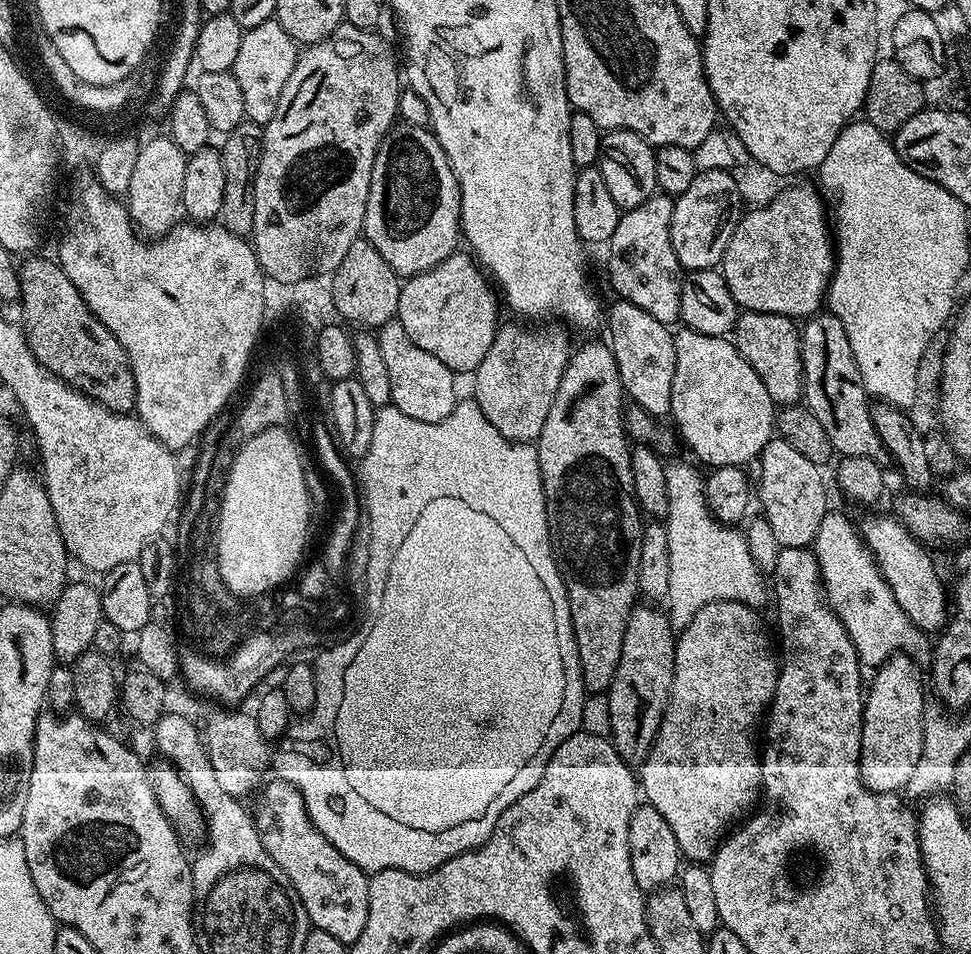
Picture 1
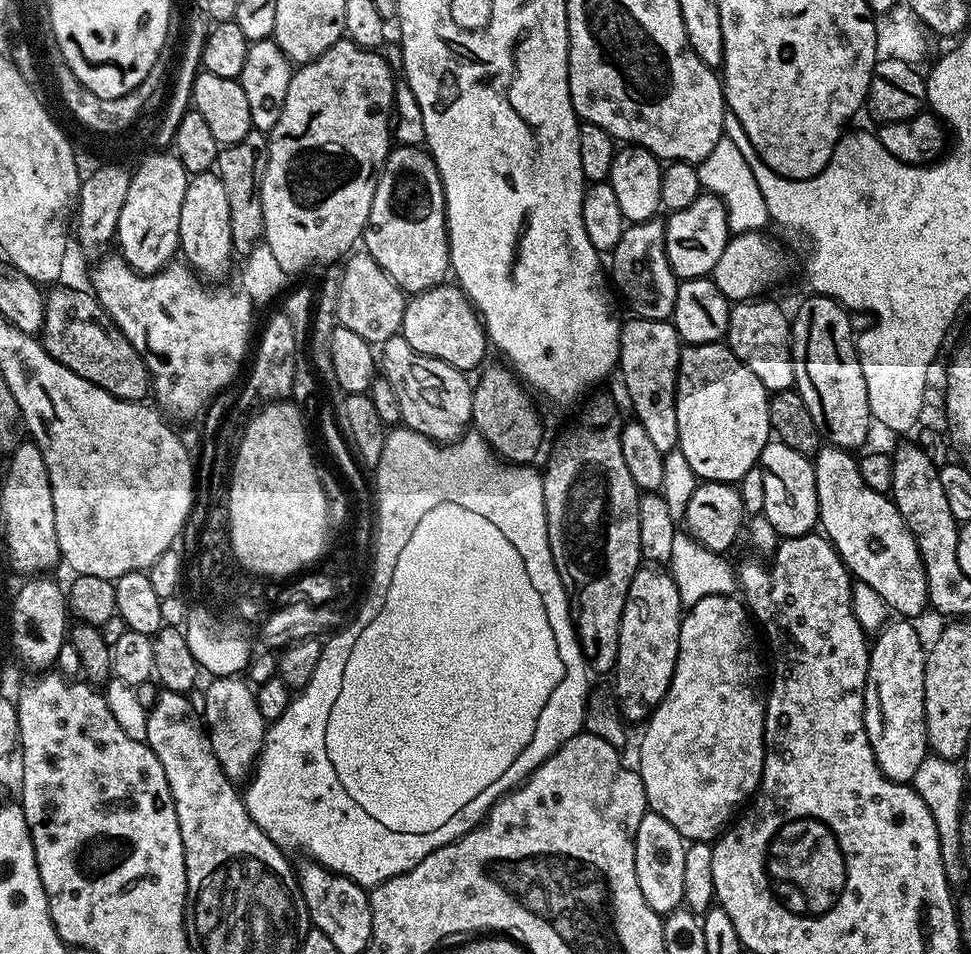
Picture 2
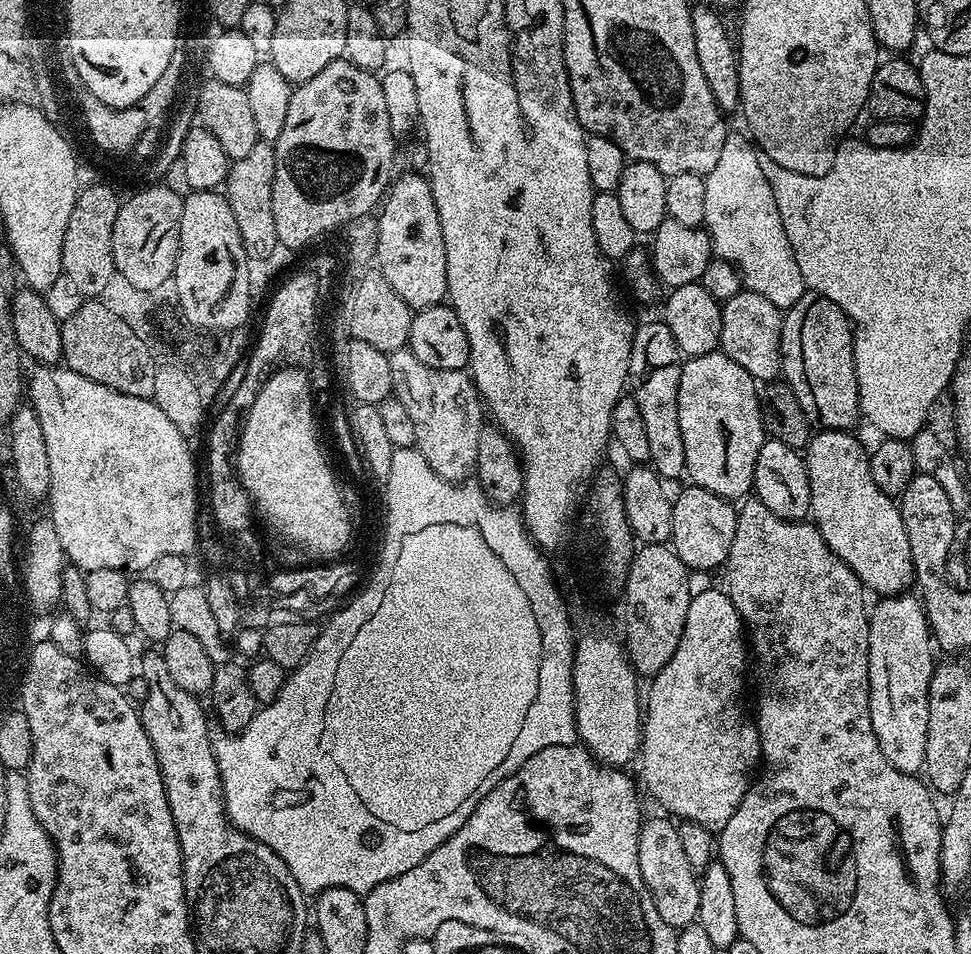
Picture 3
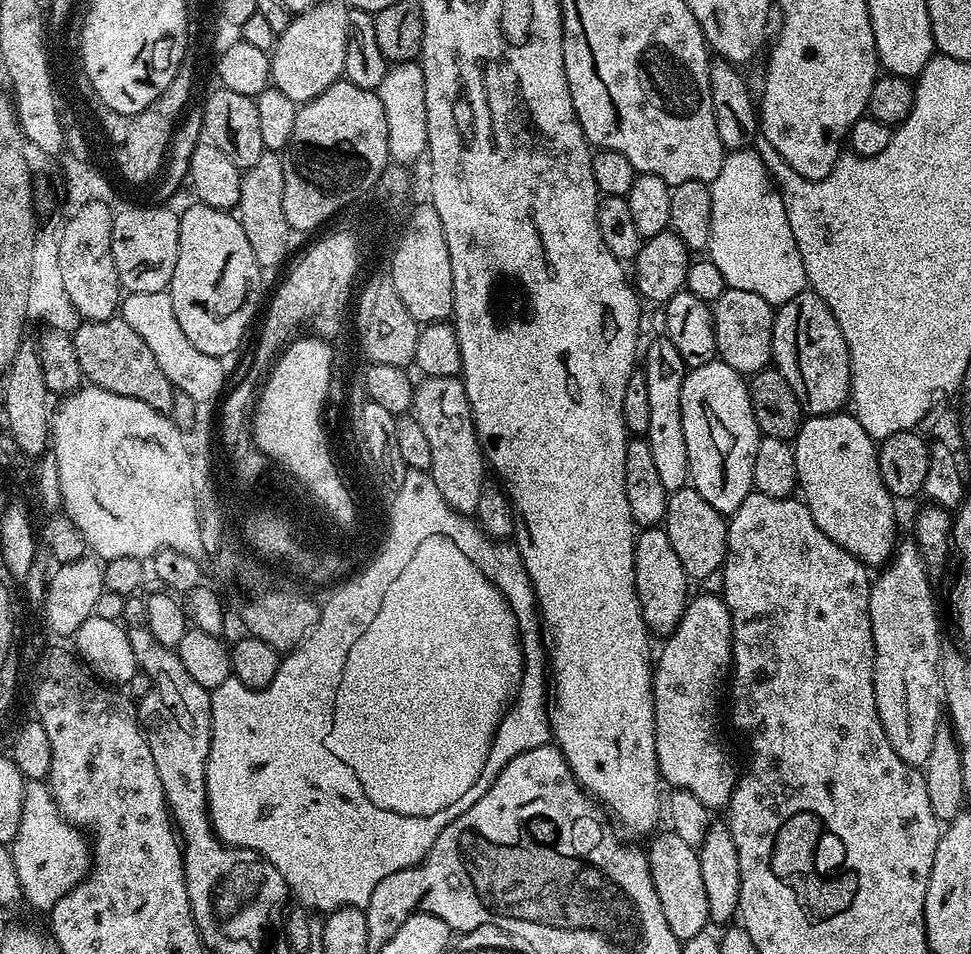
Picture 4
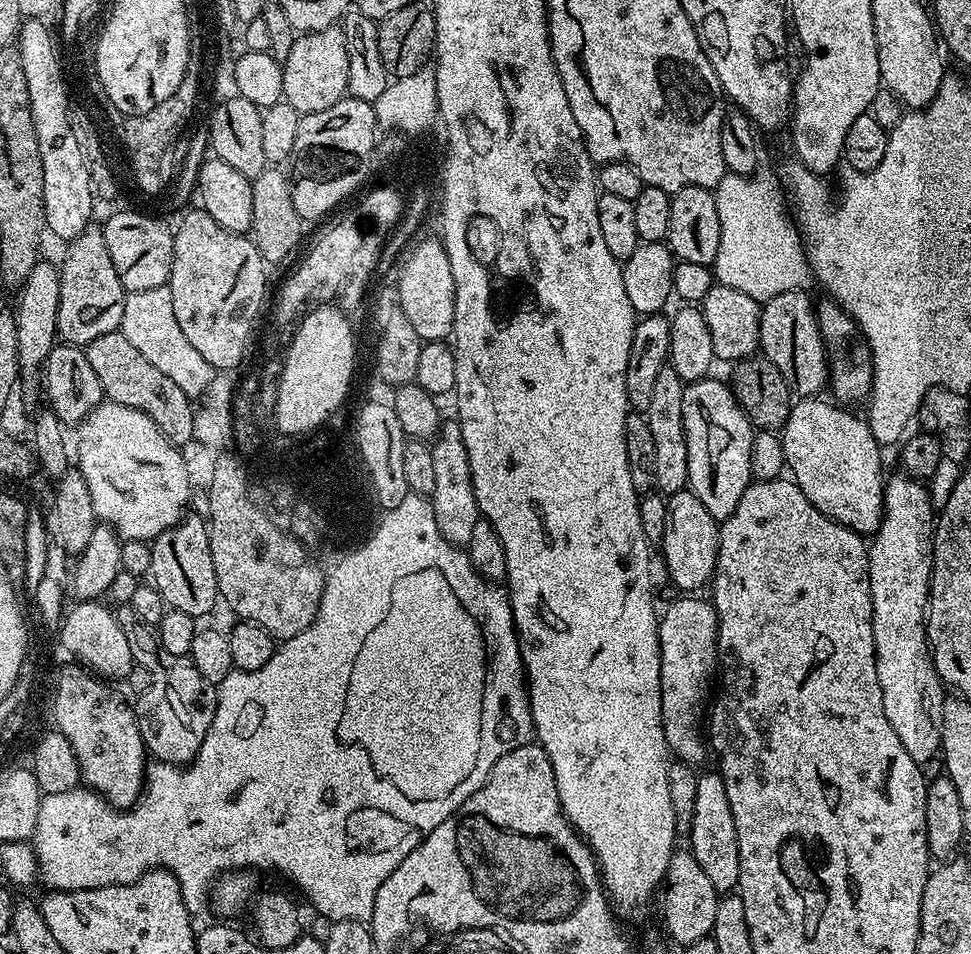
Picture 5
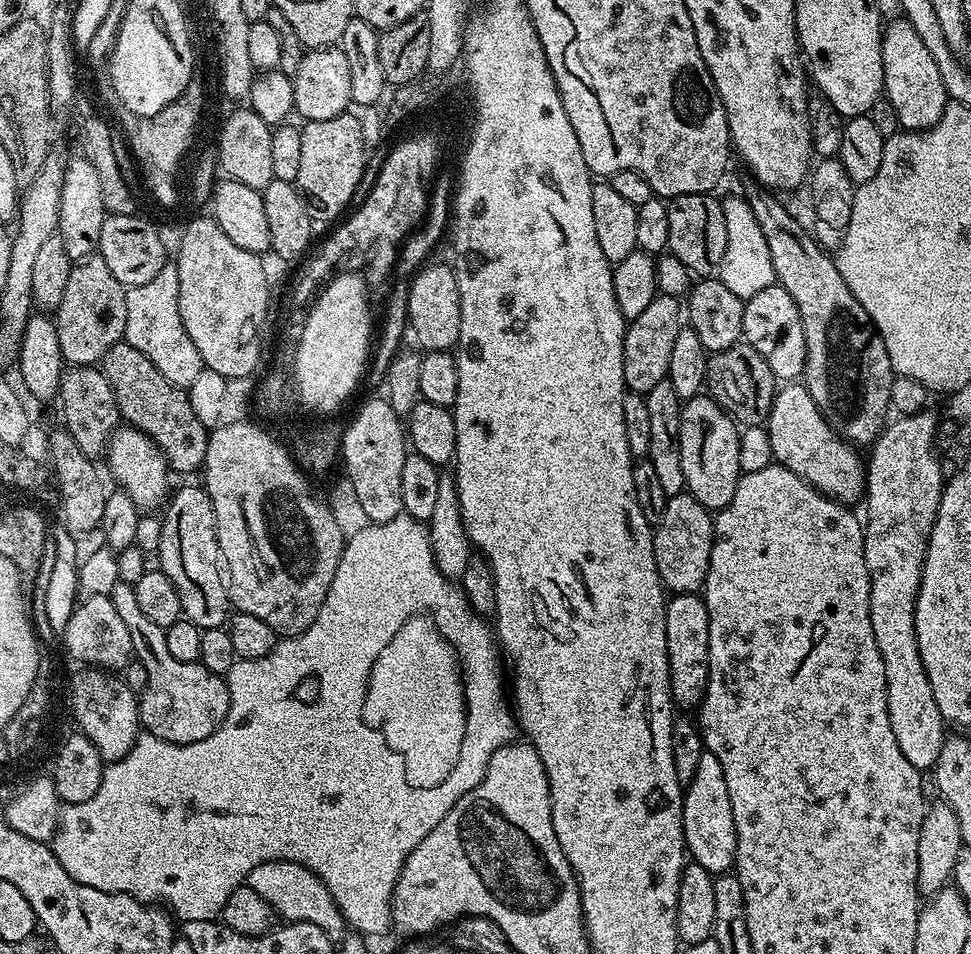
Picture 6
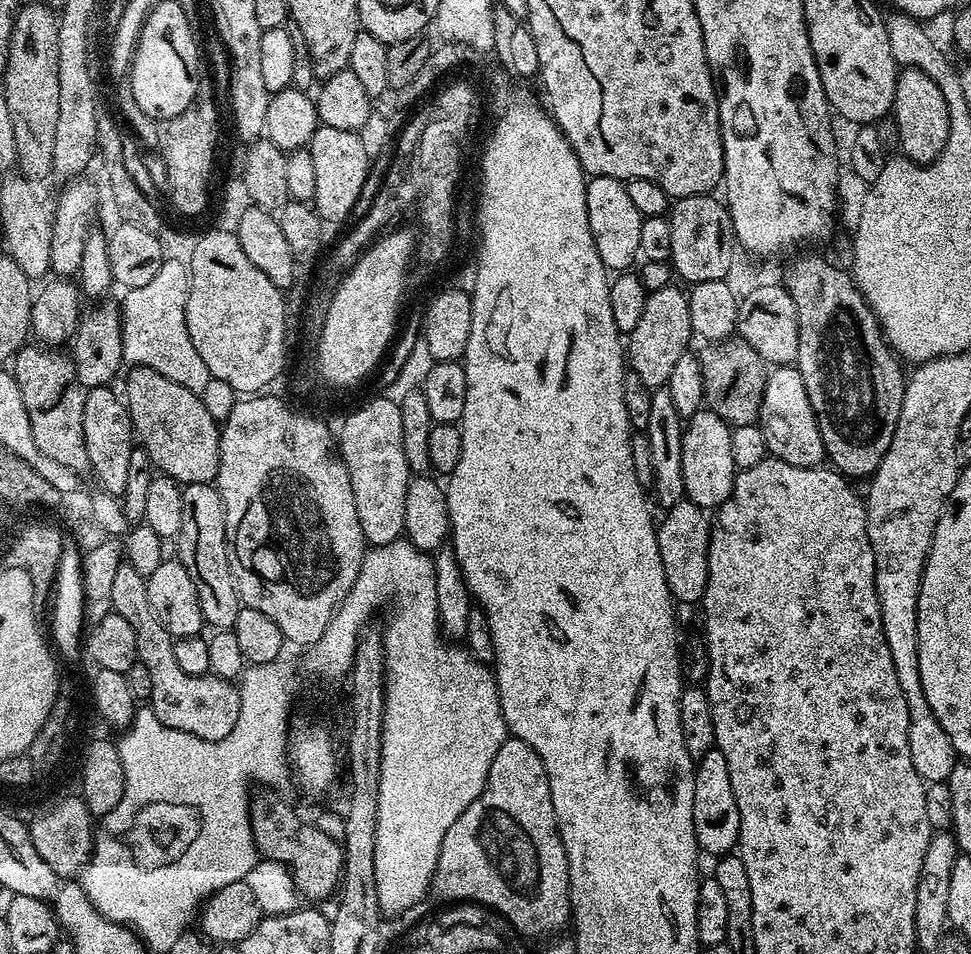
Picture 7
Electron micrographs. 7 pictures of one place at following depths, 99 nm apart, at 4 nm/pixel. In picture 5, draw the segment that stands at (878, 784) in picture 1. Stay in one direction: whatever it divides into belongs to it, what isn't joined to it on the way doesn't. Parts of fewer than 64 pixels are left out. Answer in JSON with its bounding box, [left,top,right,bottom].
[868,474,946,766]

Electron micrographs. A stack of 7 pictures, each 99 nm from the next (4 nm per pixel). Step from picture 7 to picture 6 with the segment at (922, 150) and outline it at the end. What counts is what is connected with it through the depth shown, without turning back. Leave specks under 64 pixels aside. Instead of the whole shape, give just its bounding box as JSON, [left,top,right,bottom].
[880,18,950,132]

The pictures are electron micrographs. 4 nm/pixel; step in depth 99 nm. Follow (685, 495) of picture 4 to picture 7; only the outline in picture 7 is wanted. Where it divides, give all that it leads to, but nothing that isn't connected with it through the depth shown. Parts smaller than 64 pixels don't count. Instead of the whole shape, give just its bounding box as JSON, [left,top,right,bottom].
[656,498,709,604]

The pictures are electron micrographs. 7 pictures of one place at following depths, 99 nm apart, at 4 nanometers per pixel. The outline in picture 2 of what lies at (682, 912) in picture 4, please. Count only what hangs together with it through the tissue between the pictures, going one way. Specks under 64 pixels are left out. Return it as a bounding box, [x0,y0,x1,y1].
[632,811,686,914]

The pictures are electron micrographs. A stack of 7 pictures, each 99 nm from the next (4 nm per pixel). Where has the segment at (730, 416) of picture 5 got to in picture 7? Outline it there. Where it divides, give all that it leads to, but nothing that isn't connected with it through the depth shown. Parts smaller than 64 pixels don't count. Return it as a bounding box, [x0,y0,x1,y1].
[682,410,738,510]

